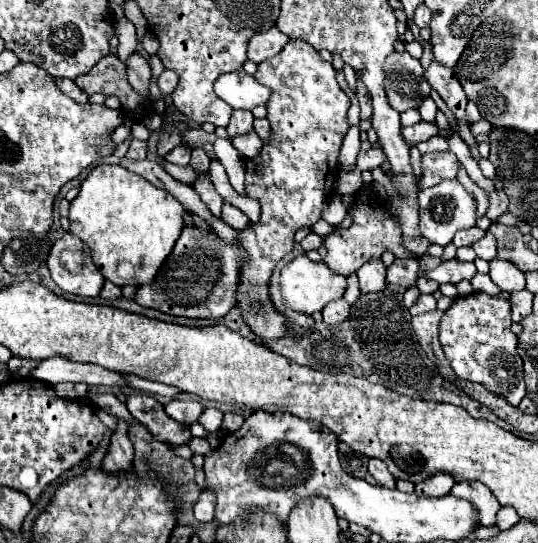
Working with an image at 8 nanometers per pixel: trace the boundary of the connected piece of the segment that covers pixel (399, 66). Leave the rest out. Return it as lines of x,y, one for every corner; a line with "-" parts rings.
391,52
385,60
385,94
393,110
419,108
431,86
423,76
423,66
409,52

